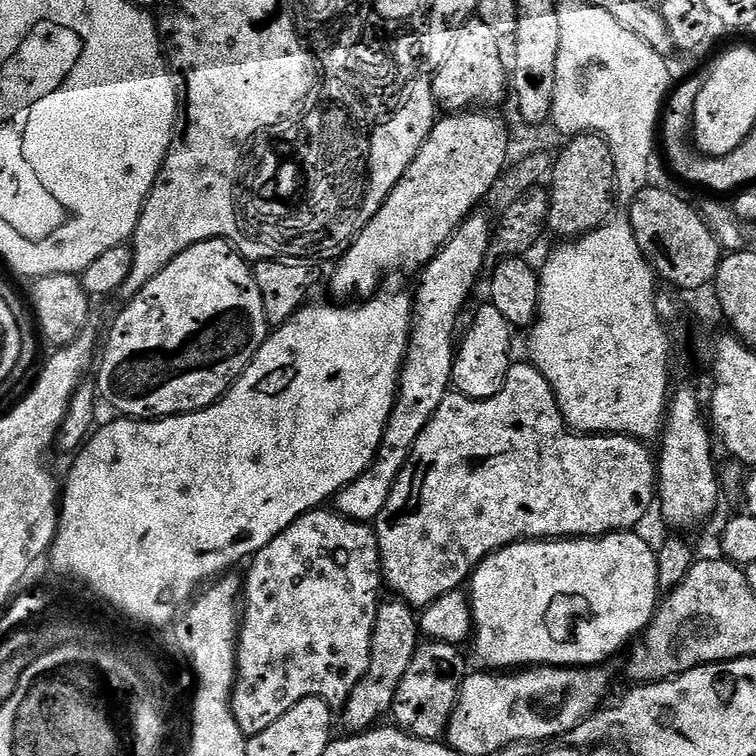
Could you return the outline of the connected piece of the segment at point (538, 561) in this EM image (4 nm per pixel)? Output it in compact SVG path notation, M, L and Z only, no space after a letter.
M629 530L626 532L608 532L605 536L585 536L583 538L561 538L558 540L522 540L517 543L506 546L501 552L490 554L482 563L475 568L470 577L470 583L466 588L468 602L472 606L472 633L470 635L470 645L472 644L472 652L476 655L476 660L481 669L484 670L523 670L533 666L551 666L554 668L567 668L569 666L600 666L605 662L607 656L612 656L619 650L623 644L628 644L634 638L639 637L651 622L653 616L656 615L658 607L658 597L661 595L660 587L658 586L658 562L656 561L656 548L653 545L648 545L642 537L639 536L639 531Z

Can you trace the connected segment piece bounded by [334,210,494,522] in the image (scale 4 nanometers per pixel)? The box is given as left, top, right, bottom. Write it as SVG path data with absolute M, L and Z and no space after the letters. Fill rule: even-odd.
M476 210L467 216L456 228L455 234L441 246L435 258L419 273L420 281L412 296L408 349L404 355L404 365L400 368L400 383L396 386L396 405L392 408L388 425L382 434L380 449L371 468L354 478L354 482L350 482L334 497L335 511L347 520L375 521L376 515L390 498L390 490L394 490L394 482L412 453L418 434L422 434L450 391L452 364L456 361L458 344L456 323L484 268L484 260L489 259L488 245L492 242L494 224L482 213Z

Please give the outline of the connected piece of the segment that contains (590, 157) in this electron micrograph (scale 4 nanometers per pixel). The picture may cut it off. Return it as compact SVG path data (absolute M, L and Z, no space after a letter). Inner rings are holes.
M576 134L573 140L560 152L560 157L555 157L550 173L552 188L548 192L548 226L547 231L561 236L561 241L577 239L587 232L593 232L601 228L604 221L613 215L612 196L614 200L614 189L616 187L616 171L612 155L608 153L608 145L595 134Z

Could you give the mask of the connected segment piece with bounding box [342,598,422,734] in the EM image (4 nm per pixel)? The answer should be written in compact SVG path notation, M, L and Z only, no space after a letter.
M399 598L381 599L376 606L372 645L370 646L370 664L366 674L354 686L347 702L342 706L344 712L344 732L359 734L369 731L381 723L383 716L387 717L392 711L394 694L398 694L398 686L417 648L422 643L422 633L417 609Z

